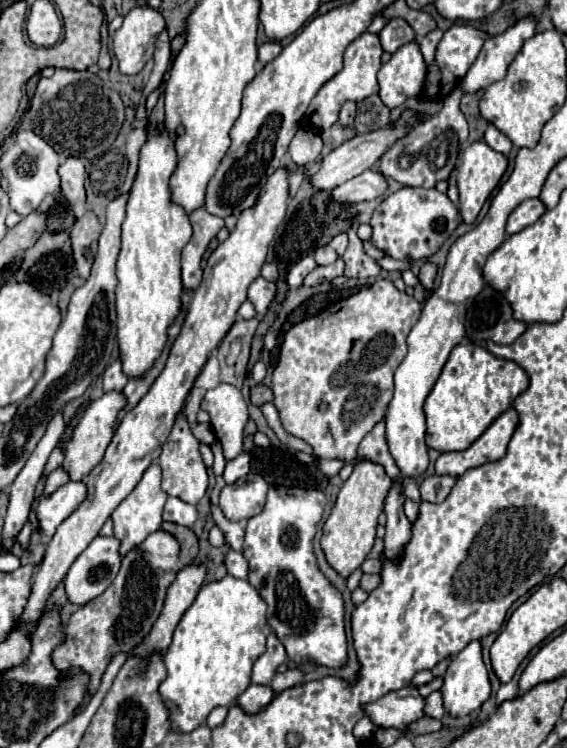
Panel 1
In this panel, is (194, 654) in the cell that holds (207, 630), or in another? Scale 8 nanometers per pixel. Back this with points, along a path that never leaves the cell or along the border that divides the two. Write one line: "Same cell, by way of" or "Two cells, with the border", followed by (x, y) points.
Same cell, by way of (198, 648)

